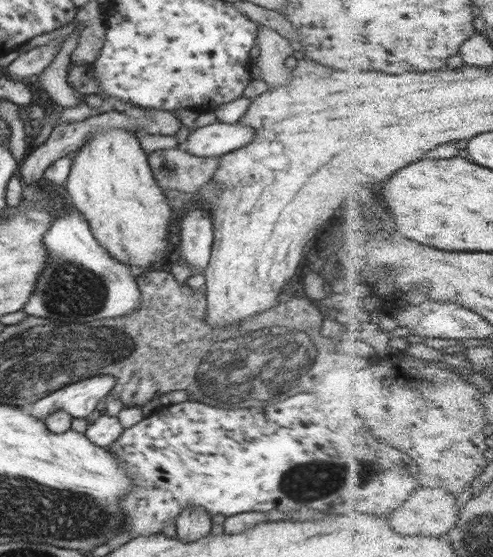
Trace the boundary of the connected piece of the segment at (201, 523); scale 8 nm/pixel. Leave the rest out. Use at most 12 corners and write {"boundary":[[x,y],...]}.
{"boundary":[[197,505],[175,519],[177,539],[196,541],[211,532],[210,514]]}

